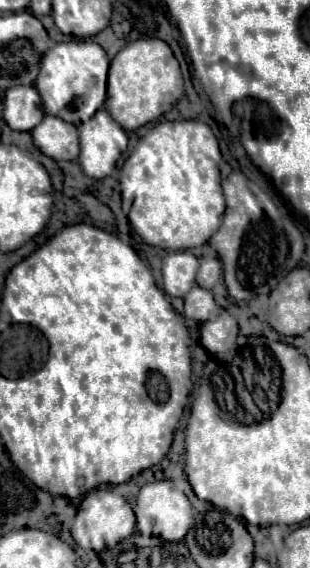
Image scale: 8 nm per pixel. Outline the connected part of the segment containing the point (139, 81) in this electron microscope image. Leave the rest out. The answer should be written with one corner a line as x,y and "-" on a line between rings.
137,39
127,43
111,61
107,79
105,109
125,129
139,129
167,113
183,95
183,77
179,61
161,39

